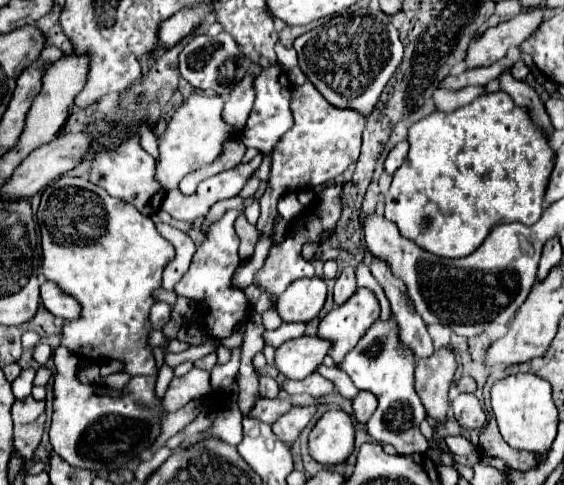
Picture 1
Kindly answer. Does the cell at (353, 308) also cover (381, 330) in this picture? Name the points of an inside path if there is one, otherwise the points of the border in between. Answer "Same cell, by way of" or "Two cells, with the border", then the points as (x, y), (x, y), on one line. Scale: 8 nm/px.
Two cells, with the border (329, 356), (337, 364), (341, 363), (344, 357), (356, 347), (361, 336), (380, 318)

